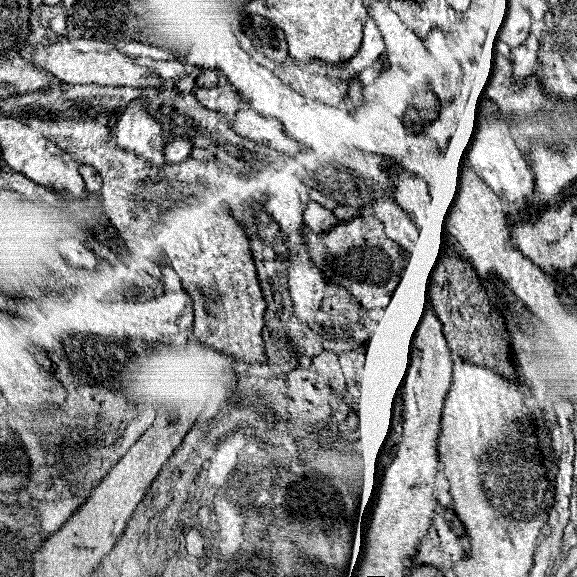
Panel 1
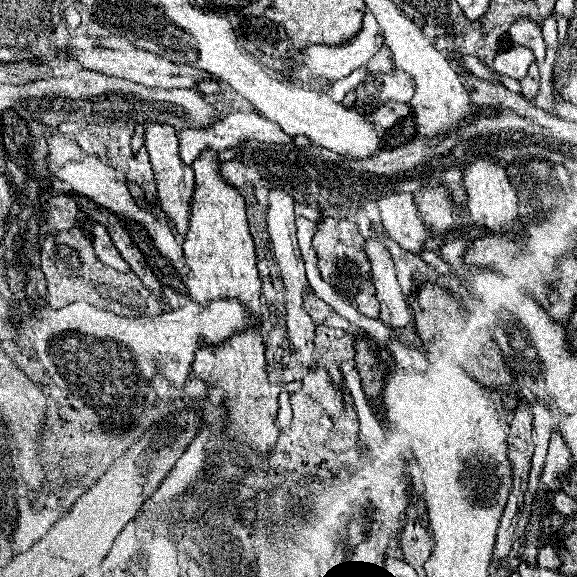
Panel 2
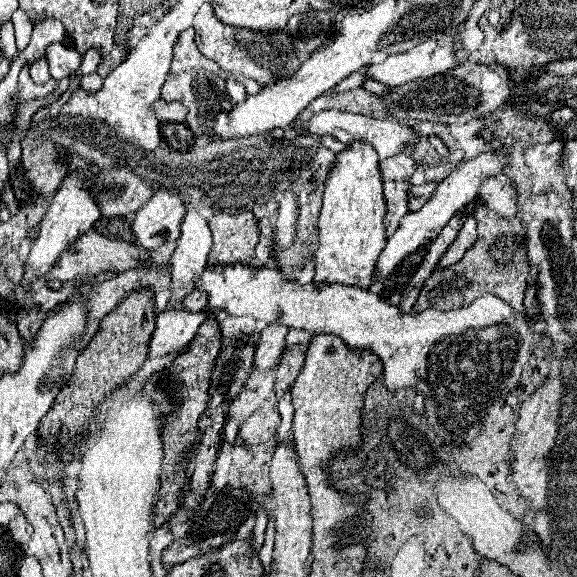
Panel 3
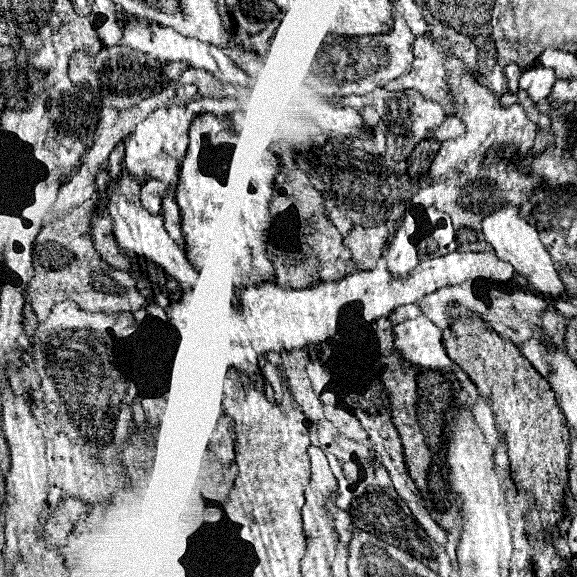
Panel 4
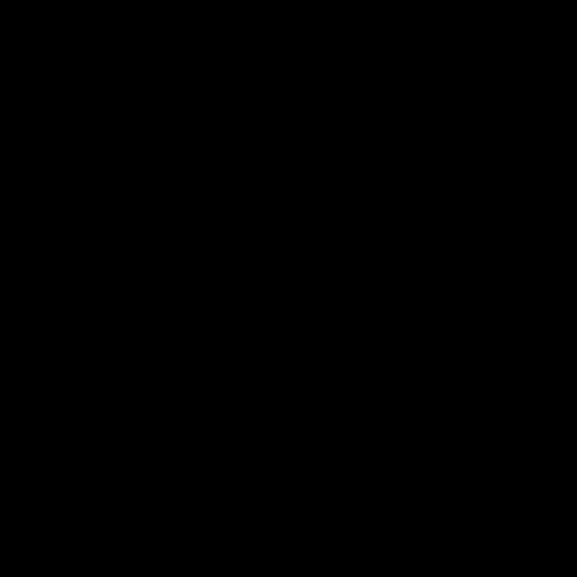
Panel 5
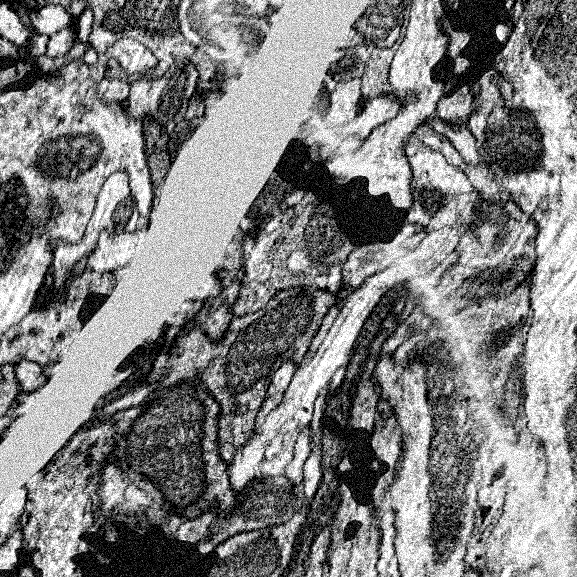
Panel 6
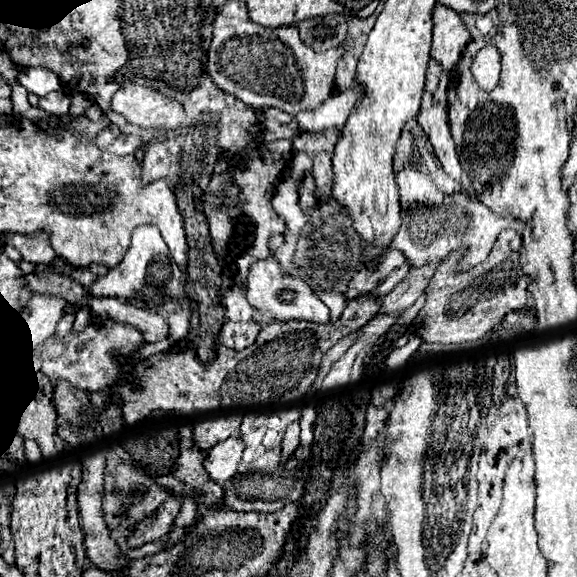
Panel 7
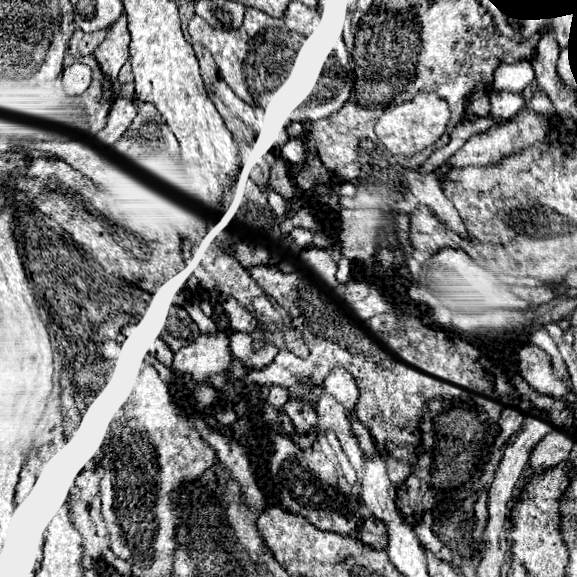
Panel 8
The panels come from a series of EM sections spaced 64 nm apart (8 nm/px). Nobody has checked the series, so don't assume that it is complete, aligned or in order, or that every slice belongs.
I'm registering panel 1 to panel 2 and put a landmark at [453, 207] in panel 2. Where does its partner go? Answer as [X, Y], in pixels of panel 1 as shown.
[470, 194]

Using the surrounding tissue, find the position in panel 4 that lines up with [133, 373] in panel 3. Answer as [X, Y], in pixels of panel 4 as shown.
[460, 368]

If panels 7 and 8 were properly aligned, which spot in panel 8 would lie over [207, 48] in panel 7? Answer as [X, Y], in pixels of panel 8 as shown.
[352, 64]

